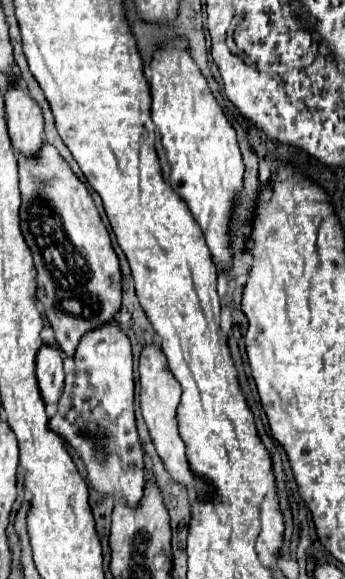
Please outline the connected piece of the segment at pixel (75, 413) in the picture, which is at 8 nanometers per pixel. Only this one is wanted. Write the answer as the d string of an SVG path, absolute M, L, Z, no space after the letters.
M116 322L88 332L74 356L74 370L66 374L58 412L50 428L58 432L80 456L90 486L104 496L120 496L130 508L138 508L146 486L144 448L134 416L134 370L128 336Z

